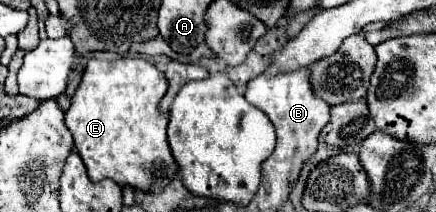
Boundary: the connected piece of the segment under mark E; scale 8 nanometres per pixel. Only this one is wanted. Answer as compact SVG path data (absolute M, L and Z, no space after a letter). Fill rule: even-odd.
M89 59L83 79L71 97L71 107L65 113L65 125L73 135L91 181L113 179L121 187L129 185L151 195L157 195L157 191L171 183L179 167L167 143L167 113L159 111L165 91L165 75L147 59Z

